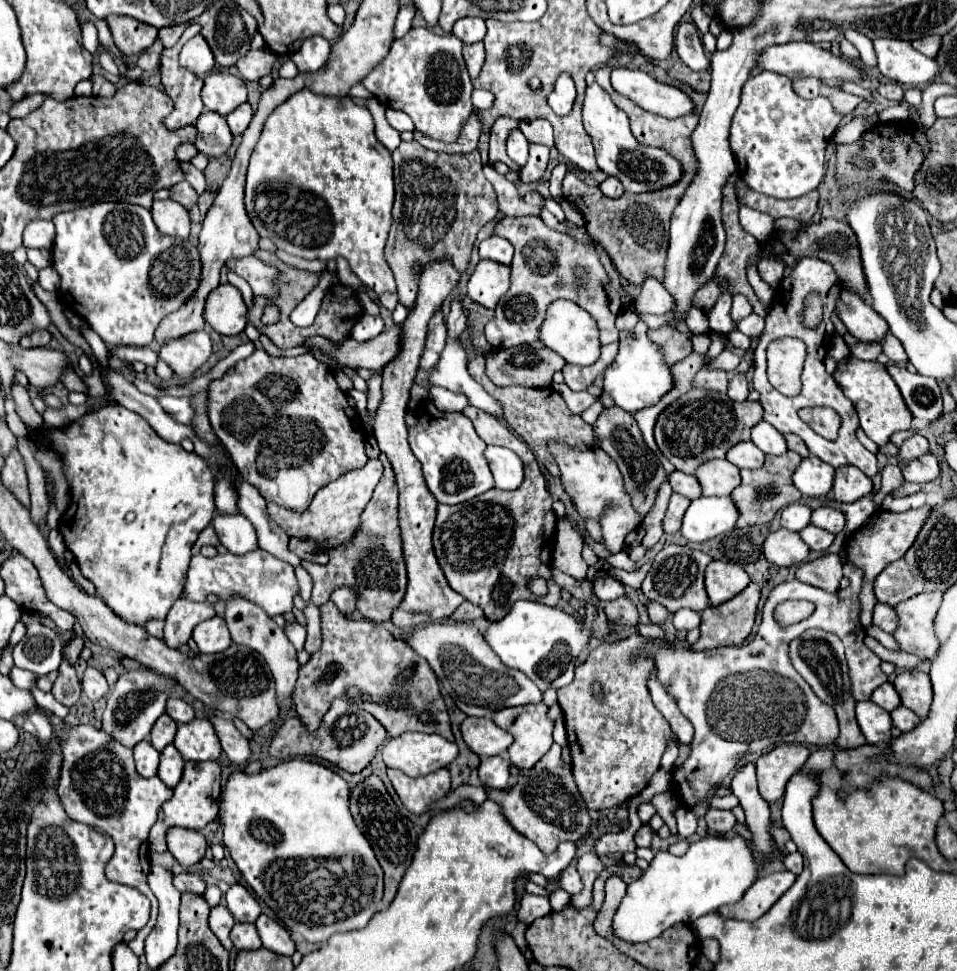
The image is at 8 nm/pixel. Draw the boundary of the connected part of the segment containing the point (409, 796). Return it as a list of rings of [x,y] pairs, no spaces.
[[[390,768],[388,778],[390,778],[396,794],[400,796],[402,804],[412,814],[428,812],[430,804],[442,800],[450,792],[450,772],[448,772],[448,768],[440,768],[438,772],[432,772],[424,778],[410,778],[404,772]]]

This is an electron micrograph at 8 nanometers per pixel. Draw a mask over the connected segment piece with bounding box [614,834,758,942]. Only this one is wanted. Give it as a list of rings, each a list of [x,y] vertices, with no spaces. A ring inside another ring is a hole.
[[[734,834],[732,838],[724,836],[700,838],[690,844],[684,856],[672,856],[670,852],[658,850],[648,870],[644,870],[642,878],[628,886],[628,892],[614,916],[614,934],[626,942],[648,942],[660,936],[666,928],[674,926],[676,922],[694,922],[696,918],[708,912],[716,912],[724,904],[738,902],[738,898],[742,898],[742,892],[746,892],[746,888],[750,888],[750,884],[754,884],[756,878],[758,878],[758,860],[754,858],[750,842],[740,834]]]

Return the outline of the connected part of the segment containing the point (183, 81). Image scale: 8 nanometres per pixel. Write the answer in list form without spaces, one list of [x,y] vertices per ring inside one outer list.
[[[190,24],[176,46],[164,48],[160,60],[161,84],[164,92],[172,98],[174,110],[162,120],[166,128],[178,130],[196,122],[196,118],[204,112],[204,104],[200,98],[202,80],[190,70],[179,64],[179,54],[182,46],[200,32],[198,24]]]

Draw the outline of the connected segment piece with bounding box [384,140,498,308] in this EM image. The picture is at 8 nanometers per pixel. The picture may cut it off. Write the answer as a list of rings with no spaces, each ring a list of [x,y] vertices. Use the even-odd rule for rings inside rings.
[[[402,142],[394,152],[394,182],[396,202],[392,210],[392,230],[384,248],[390,264],[400,302],[414,306],[420,268],[434,258],[450,258],[458,268],[468,266],[470,250],[478,230],[492,222],[498,214],[496,192],[482,172],[478,150],[470,154],[432,152],[420,142]],[[458,162],[458,164],[456,164]]]

